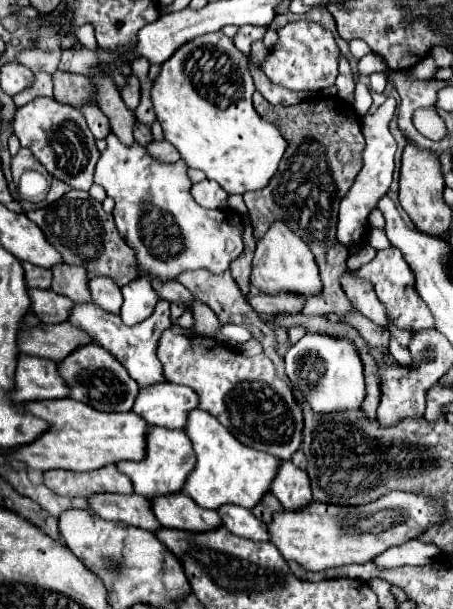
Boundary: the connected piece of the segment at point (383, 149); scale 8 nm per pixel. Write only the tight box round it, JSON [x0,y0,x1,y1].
[337,97,395,249]

